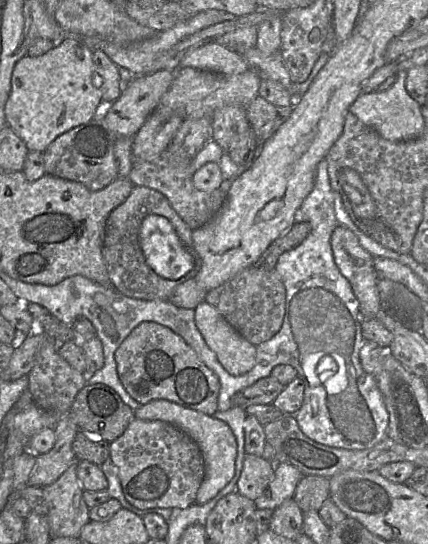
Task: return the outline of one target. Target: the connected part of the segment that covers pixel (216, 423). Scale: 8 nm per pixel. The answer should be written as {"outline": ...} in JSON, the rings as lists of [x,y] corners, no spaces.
{"outline":[[[164,399],[152,400],[140,405],[134,410],[134,417],[167,422],[188,434],[198,444],[204,457],[206,473],[198,489],[195,503],[204,504],[210,501],[233,479],[237,443],[232,430],[225,422]]]}

